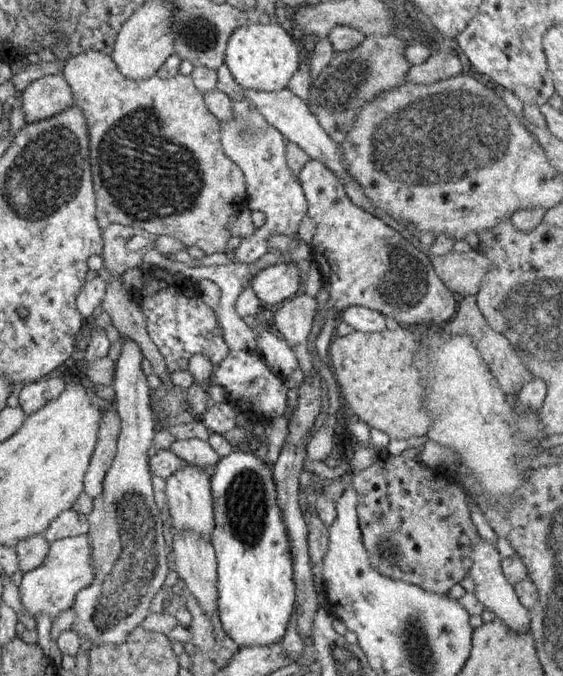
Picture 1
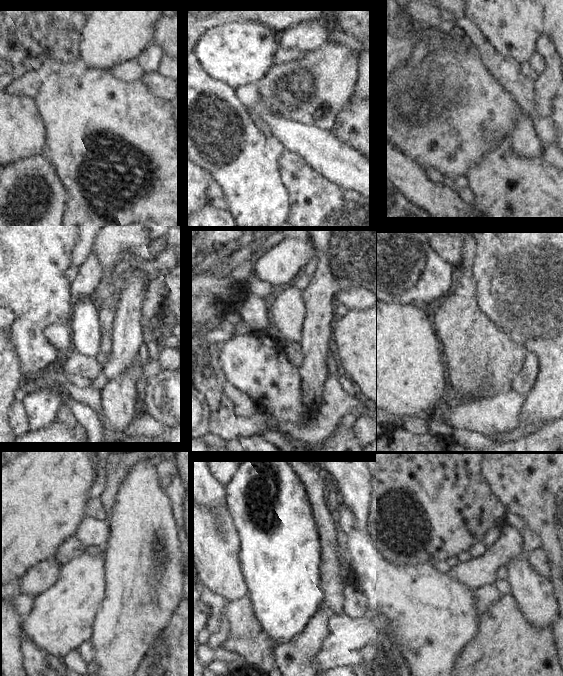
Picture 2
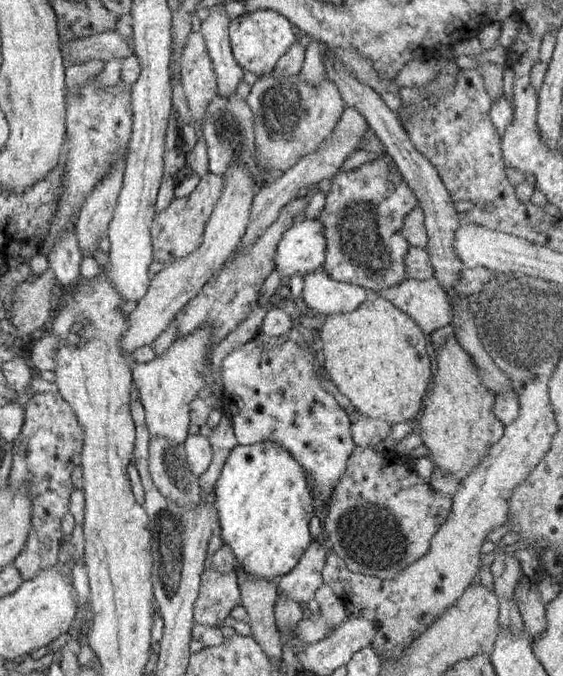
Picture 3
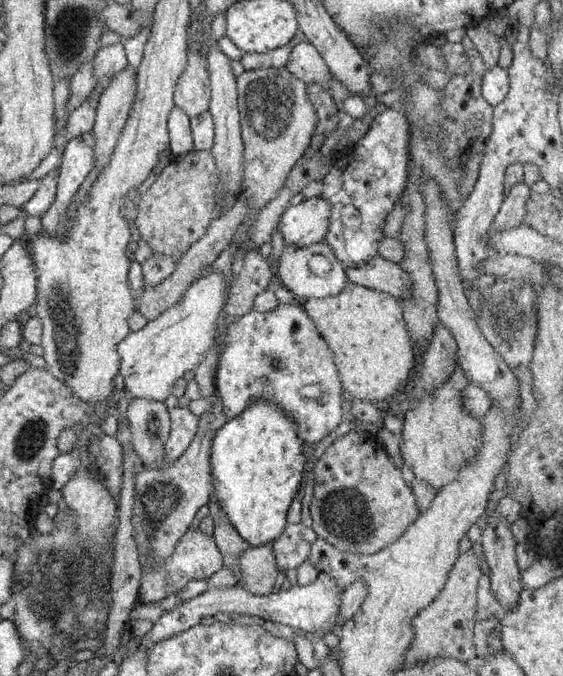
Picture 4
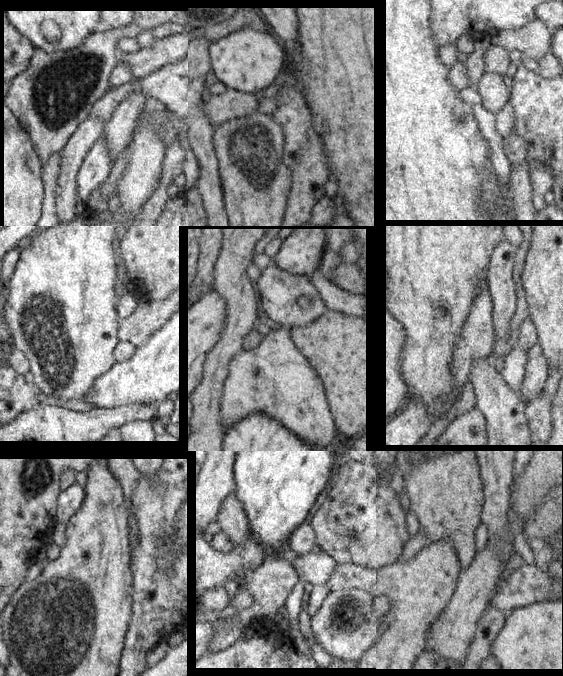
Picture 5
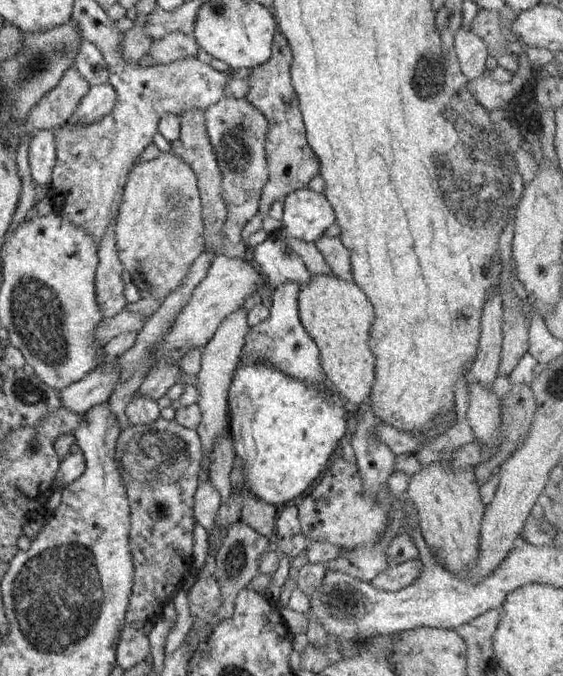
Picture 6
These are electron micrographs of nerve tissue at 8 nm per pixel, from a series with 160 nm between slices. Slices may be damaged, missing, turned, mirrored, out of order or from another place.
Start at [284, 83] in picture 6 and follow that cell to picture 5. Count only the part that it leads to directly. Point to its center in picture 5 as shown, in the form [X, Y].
[302, 153]

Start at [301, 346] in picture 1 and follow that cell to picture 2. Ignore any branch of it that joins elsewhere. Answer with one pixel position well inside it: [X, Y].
[288, 310]

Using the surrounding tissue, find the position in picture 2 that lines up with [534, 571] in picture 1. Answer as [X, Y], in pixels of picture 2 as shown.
[549, 532]

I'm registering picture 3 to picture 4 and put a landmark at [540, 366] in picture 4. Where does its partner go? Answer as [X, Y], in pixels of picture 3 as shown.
[556, 382]

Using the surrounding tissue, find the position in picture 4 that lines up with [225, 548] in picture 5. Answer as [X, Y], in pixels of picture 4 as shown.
[212, 521]

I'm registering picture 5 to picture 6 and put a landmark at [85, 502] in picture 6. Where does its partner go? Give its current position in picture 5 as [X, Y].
[86, 530]

